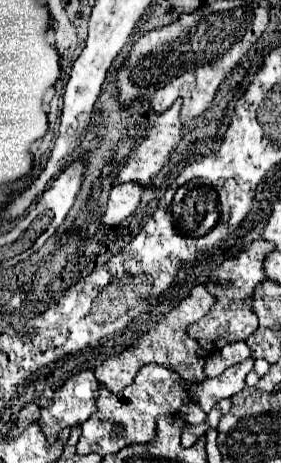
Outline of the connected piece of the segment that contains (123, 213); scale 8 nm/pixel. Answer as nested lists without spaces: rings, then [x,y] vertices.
[[[119,183],[111,189],[107,211],[103,213],[101,221],[105,225],[119,225],[125,221],[141,203],[141,195],[145,191],[145,185],[141,183]]]

